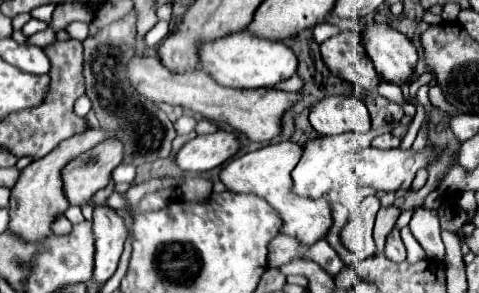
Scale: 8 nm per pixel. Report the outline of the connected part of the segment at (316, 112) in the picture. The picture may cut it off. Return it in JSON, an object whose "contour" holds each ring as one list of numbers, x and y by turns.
{"contour":[[328,96,310,108,310,124,320,136,342,132,368,132,370,114,362,100,352,96]]}

